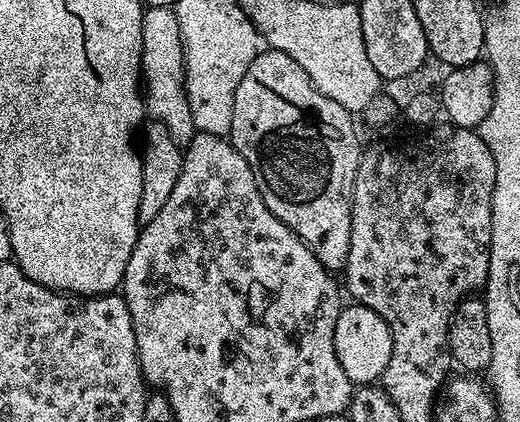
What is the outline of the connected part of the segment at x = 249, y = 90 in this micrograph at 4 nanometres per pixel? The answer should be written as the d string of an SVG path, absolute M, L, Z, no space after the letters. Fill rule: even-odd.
M261 50L249 62L241 86L233 98L233 126L230 141L249 162L257 190L265 198L265 206L317 254L317 262L335 274L347 267L349 238L351 237L351 203L355 179L359 169L361 147L355 137L352 113L337 101L331 101L317 90L309 75L289 56L274 50Z

